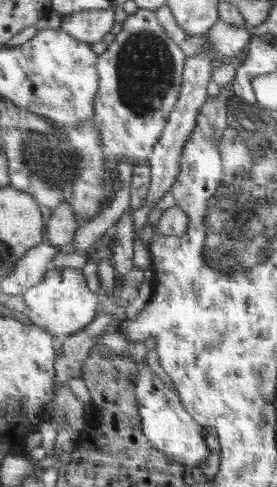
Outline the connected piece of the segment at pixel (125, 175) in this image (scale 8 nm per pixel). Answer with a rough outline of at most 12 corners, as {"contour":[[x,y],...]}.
{"contour":[[120,162],[124,190],[88,226],[80,228],[76,246],[88,250],[132,208],[130,184],[136,164]]}

